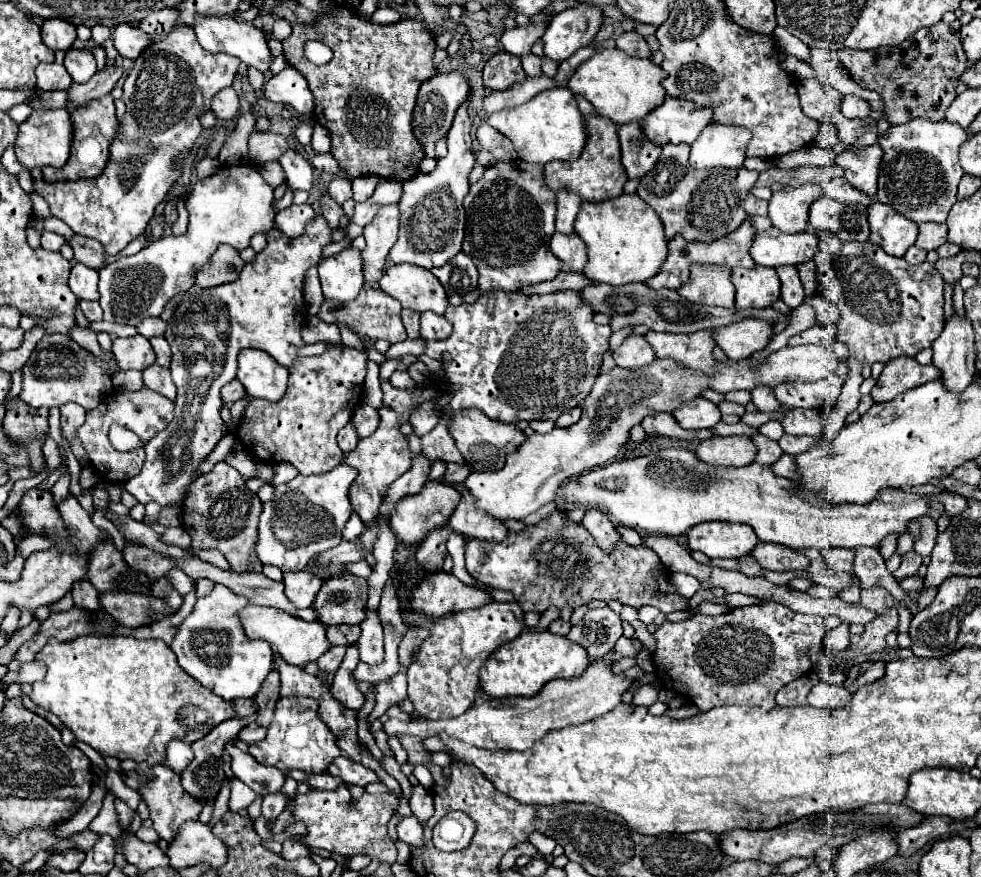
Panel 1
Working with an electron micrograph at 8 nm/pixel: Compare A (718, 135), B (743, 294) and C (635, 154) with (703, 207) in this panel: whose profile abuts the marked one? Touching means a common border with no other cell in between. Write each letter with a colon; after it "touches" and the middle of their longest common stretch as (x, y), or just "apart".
A: touches (709, 167)
B: apart
C: touches (654, 164)

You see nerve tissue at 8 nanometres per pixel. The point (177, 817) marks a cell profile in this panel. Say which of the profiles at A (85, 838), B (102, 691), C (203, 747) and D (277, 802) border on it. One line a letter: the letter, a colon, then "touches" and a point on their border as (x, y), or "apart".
A: apart
B: touches (150, 764)
C: touches (187, 791)
D: apart

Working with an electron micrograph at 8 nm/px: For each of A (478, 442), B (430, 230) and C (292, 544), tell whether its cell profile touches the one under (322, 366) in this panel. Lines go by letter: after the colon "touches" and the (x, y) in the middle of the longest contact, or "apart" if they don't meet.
A: apart
B: apart
C: touches (319, 473)

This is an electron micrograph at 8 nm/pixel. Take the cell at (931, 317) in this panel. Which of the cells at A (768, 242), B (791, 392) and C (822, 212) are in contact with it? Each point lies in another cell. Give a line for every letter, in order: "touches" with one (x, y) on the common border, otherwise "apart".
A: touches (817, 245)
B: touches (838, 396)
C: touches (839, 238)

